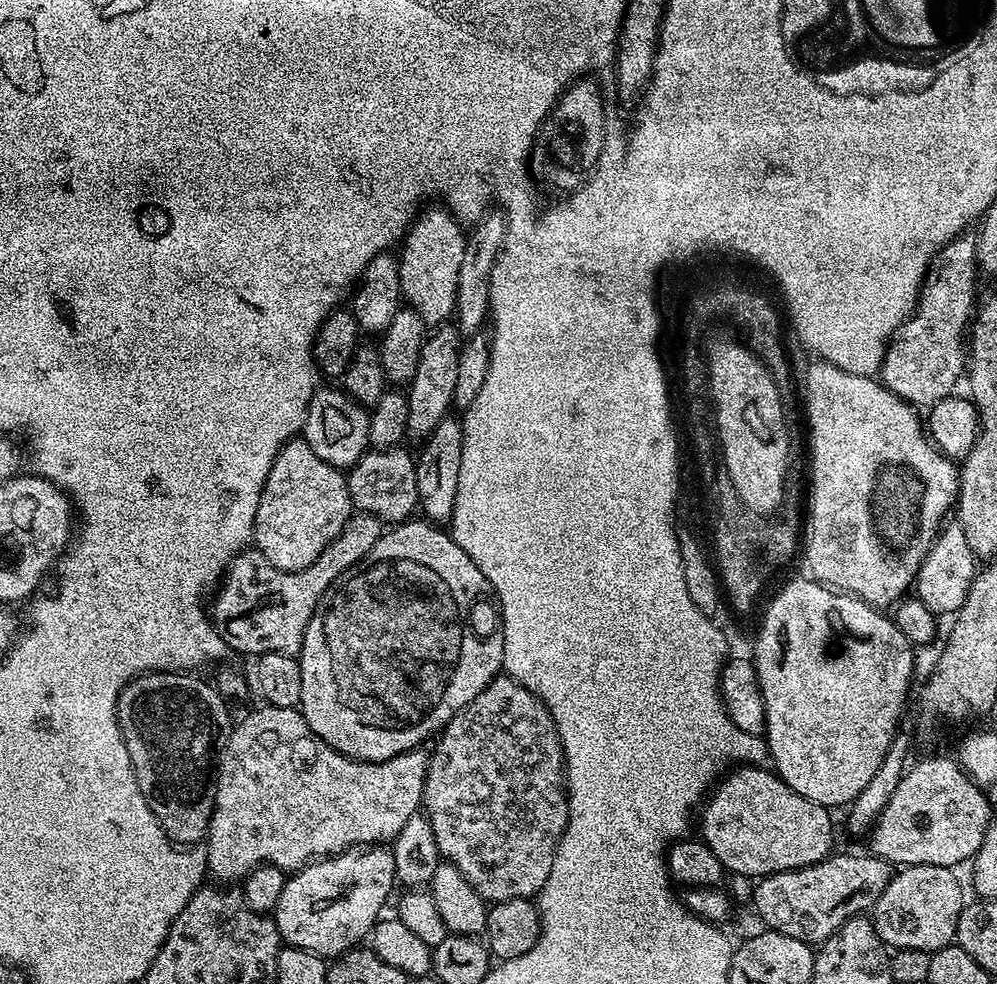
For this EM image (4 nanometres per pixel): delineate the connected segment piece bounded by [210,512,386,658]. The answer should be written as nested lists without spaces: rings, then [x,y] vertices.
[[[356,512],[346,522],[342,534],[322,550],[318,559],[306,566],[306,570],[297,572],[283,572],[270,566],[264,555],[255,550],[239,552],[215,589],[210,604],[212,627],[231,651],[233,648],[236,652],[249,652],[252,658],[267,652],[299,657],[306,626],[328,587],[350,566],[366,558],[385,531],[378,517]]]

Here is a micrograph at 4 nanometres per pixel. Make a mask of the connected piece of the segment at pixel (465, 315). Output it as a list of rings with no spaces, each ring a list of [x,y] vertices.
[[[489,210],[483,214],[473,228],[467,233],[462,254],[462,266],[458,266],[458,294],[456,295],[456,306],[454,323],[461,337],[469,338],[479,333],[482,324],[489,319],[488,311],[488,286],[490,274],[494,270],[494,262],[503,251],[505,226],[507,217],[501,211]]]

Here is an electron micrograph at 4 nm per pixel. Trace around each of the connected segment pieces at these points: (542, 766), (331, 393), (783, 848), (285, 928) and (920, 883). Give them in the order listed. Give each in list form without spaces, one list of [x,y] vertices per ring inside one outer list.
[[[501,674],[488,683],[486,690],[482,690],[482,694],[478,694],[478,698],[474,698],[474,702],[470,702],[461,712],[454,714],[454,718],[439,733],[436,742],[436,749],[431,749],[428,758],[422,812],[428,817],[430,826],[434,830],[434,842],[438,842],[441,857],[447,863],[453,864],[464,875],[466,882],[470,882],[470,886],[474,886],[476,893],[486,902],[535,897],[542,890],[542,886],[546,886],[546,878],[550,878],[556,847],[566,830],[568,821],[564,752],[550,710],[526,686],[520,685],[507,674]]]
[[[321,387],[308,404],[302,439],[310,446],[310,450],[314,450],[314,454],[318,454],[318,458],[322,458],[322,462],[330,462],[330,466],[347,470],[369,451],[368,417],[366,409],[351,400],[339,387]]]
[[[764,766],[733,767],[711,789],[710,795],[703,801],[703,808],[704,813],[698,816],[699,835],[729,873],[737,872],[751,878],[769,876],[775,872],[817,864],[833,851],[833,813],[818,802],[810,802],[810,798],[802,798],[802,794],[790,790],[790,786],[786,786],[775,771]]]
[[[368,846],[361,852],[349,850],[341,852],[339,856],[307,864],[306,867],[291,873],[284,881],[284,889],[274,911],[280,939],[285,945],[301,948],[316,956],[325,958],[341,956],[342,953],[357,947],[363,941],[360,939],[363,936],[365,939],[371,933],[372,927],[381,919],[385,911],[386,898],[394,891],[396,883],[394,858],[391,851],[384,846]]]
[[[910,864],[901,867],[893,875],[886,890],[882,890],[882,898],[878,898],[878,902],[870,910],[870,919],[878,930],[878,938],[882,938],[882,942],[892,950],[905,948],[933,953],[949,947],[955,941],[958,918],[966,903],[966,897],[960,889],[960,880],[956,874],[953,869],[929,864]]]

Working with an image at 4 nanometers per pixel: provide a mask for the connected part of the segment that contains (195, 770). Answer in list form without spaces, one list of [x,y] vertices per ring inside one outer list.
[[[145,672],[143,676],[137,676],[126,687],[120,691],[119,698],[116,699],[116,721],[120,727],[122,738],[126,742],[128,751],[128,762],[132,769],[136,771],[136,785],[148,803],[148,809],[154,814],[154,818],[162,826],[162,830],[172,839],[172,843],[181,846],[196,846],[207,837],[208,827],[212,811],[216,805],[216,766],[220,751],[228,741],[228,735],[234,727],[234,716],[228,713],[229,701],[225,699],[219,688],[208,684],[204,680],[195,680],[195,675],[179,672]]]

